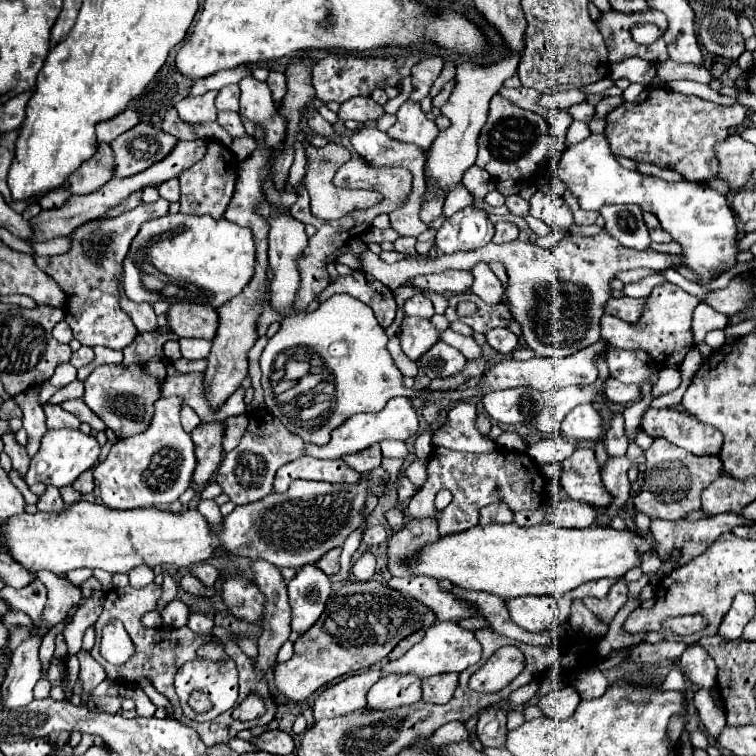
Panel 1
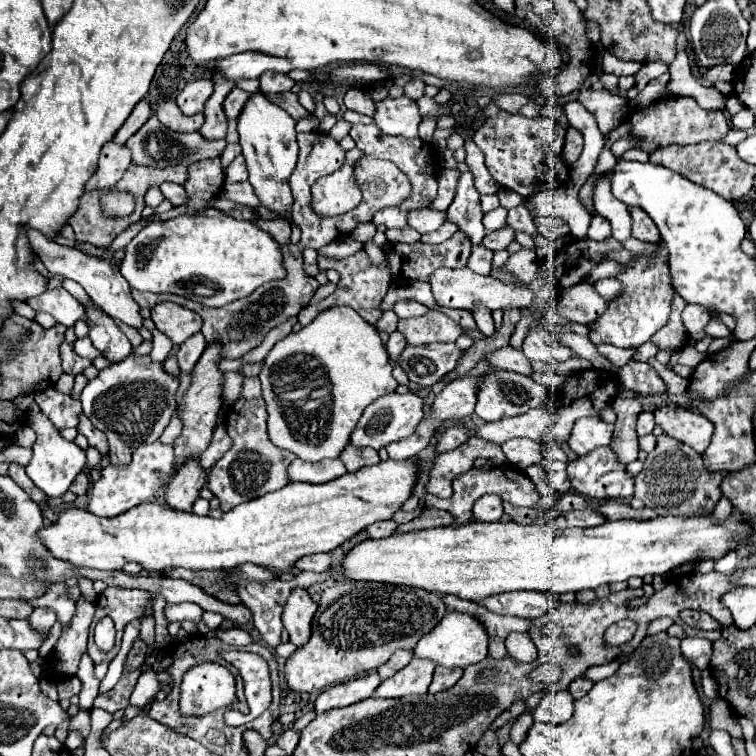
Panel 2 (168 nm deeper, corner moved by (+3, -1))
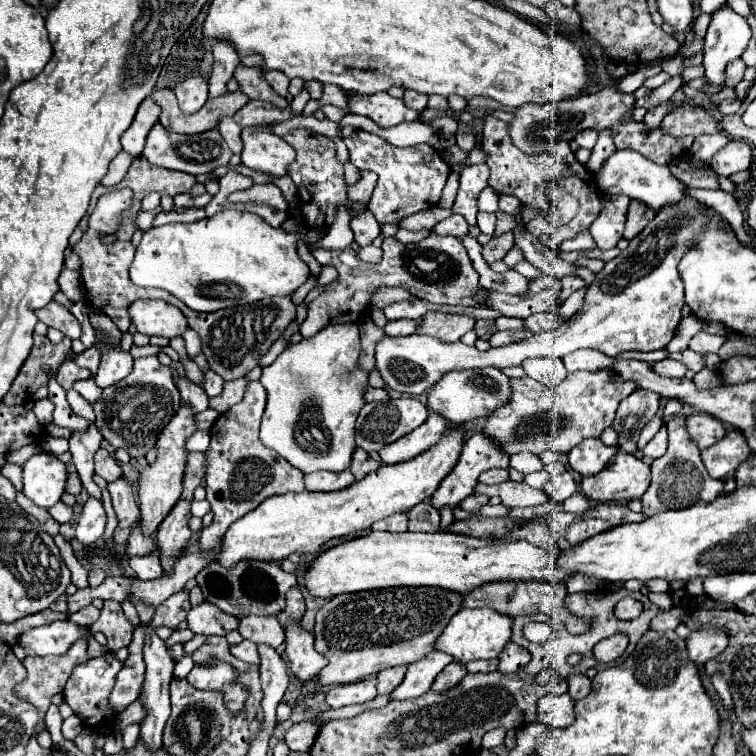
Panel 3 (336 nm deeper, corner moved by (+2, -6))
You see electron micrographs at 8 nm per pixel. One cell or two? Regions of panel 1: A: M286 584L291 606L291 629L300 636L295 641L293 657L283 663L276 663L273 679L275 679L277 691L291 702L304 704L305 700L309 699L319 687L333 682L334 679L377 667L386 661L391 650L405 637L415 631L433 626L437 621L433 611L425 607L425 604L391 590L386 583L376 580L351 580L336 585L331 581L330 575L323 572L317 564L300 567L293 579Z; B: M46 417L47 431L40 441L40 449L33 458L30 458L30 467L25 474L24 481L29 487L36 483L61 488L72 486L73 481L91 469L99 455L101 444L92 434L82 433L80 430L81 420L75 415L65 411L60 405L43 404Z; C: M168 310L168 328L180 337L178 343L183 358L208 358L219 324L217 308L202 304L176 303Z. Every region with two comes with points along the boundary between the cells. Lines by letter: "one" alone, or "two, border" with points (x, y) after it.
A: two, border (335, 584), (315, 622), (300, 634)
B: two, border (79, 429), (59, 428), (47, 430)
C: two, border (180, 338), (204, 338), (211, 342)

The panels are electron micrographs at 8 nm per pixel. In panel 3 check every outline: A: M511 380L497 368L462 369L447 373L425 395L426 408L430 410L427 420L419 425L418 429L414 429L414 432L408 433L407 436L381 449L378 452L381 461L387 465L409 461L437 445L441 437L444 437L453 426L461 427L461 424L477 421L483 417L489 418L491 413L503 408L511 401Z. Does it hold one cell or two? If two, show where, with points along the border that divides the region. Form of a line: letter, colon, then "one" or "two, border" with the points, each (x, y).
A: two, border (430, 411), (439, 412), (454, 425)

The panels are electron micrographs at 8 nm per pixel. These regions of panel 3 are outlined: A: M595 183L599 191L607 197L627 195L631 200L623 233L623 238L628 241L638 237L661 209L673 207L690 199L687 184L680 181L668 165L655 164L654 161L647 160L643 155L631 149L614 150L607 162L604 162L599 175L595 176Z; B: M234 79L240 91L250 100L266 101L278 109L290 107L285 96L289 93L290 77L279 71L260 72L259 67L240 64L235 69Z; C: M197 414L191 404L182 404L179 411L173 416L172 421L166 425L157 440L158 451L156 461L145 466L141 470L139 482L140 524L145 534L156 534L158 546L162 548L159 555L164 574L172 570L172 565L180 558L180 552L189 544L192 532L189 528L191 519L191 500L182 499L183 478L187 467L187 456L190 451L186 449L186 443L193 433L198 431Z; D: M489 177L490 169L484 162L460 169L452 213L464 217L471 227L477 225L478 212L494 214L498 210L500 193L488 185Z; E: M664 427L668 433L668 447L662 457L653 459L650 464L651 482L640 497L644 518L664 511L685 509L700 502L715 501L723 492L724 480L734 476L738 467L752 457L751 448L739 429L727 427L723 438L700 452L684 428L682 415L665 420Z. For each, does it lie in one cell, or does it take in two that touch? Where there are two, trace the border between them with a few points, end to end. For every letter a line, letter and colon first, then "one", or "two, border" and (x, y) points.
A: two, border (631, 200), (638, 200), (655, 213)
B: two, border (264, 72), (263, 78), (272, 90), (284, 97)
C: two, border (180, 497), (164, 516), (155, 531), (156, 533)
D: two, border (487, 184), (478, 193), (476, 199), (478, 211)
E: two, border (701, 452), (700, 458), (707, 472), (711, 476), (723, 480)

